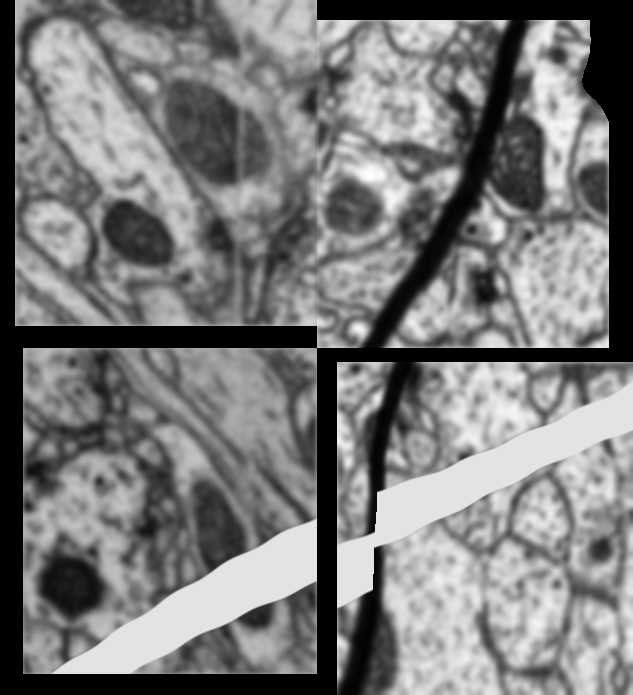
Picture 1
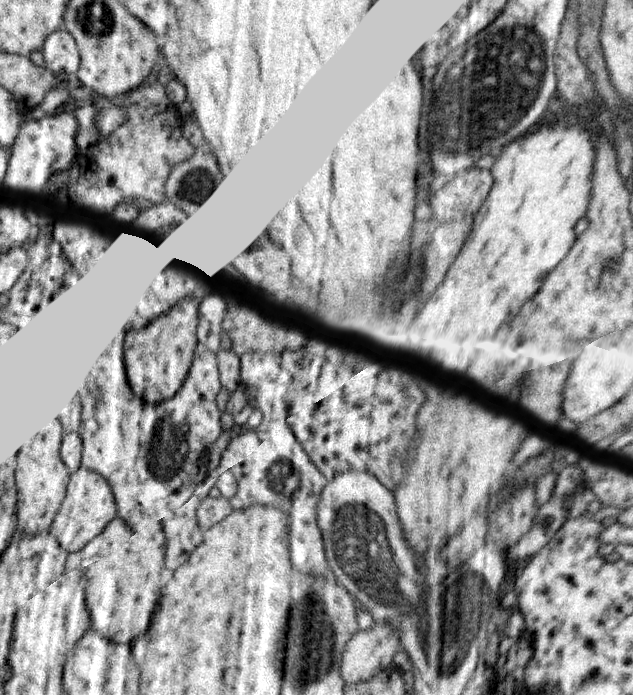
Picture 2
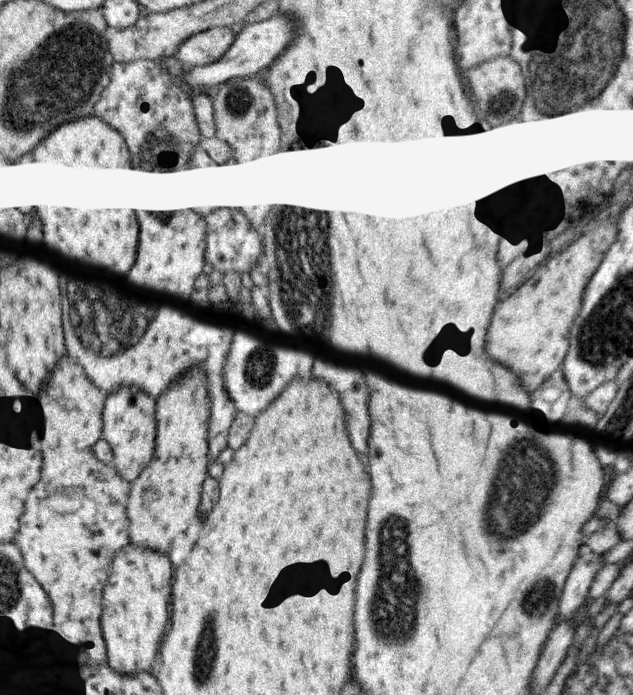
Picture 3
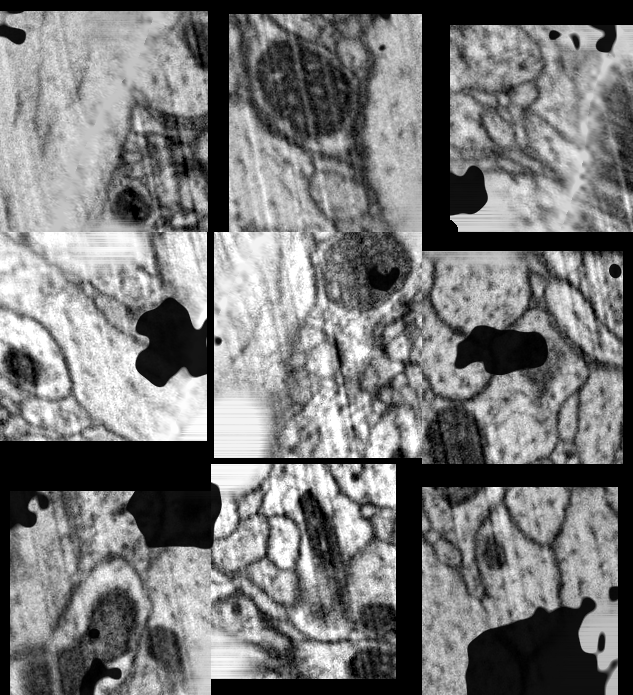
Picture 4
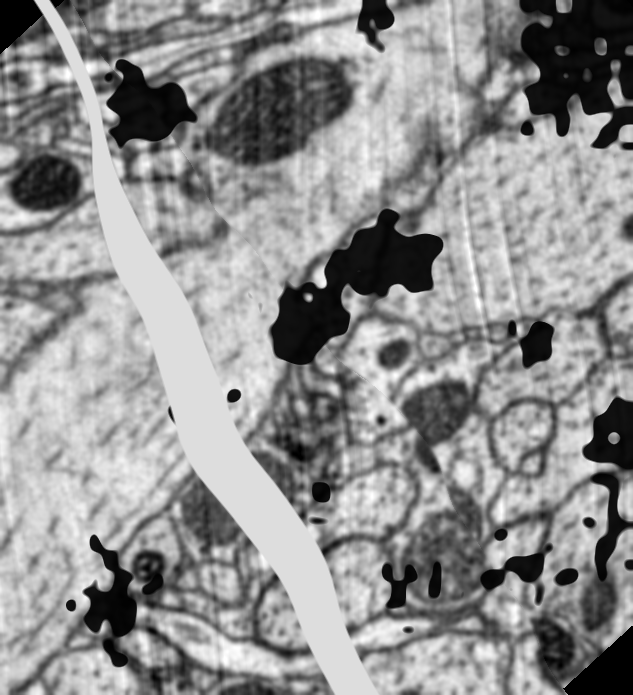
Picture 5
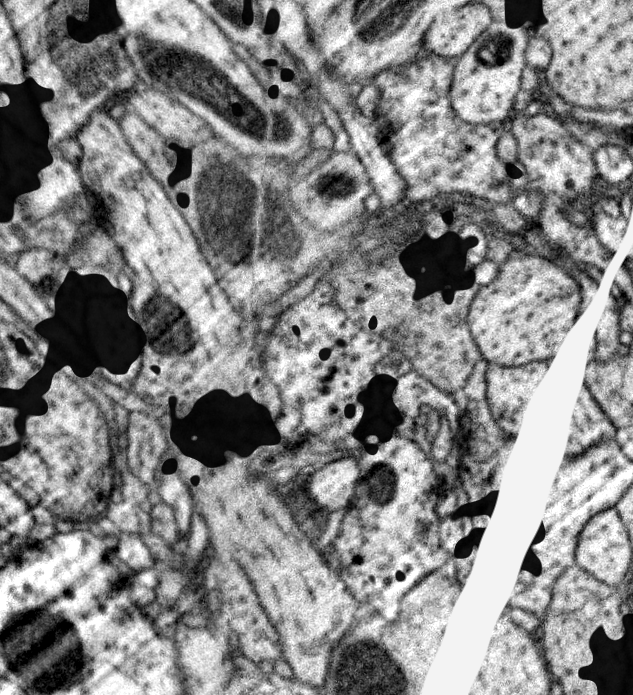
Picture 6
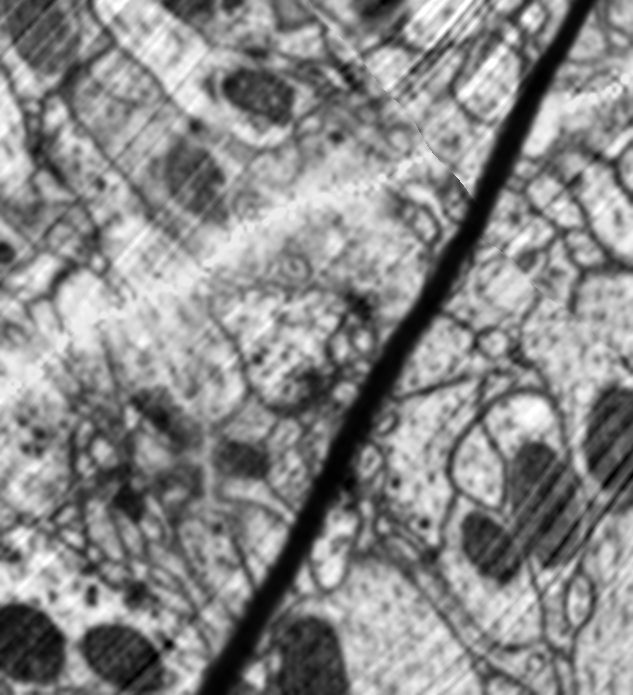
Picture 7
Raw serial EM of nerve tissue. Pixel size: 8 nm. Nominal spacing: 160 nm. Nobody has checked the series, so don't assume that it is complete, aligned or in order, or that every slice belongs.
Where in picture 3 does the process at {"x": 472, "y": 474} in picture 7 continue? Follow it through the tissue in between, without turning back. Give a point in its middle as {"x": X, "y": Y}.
{"x": 128, "y": 421}

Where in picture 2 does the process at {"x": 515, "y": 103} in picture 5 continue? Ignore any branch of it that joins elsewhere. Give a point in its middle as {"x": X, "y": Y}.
{"x": 372, "y": 652}

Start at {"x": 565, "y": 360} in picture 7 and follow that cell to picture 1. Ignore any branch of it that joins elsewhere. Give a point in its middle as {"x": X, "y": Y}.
{"x": 561, "y": 270}

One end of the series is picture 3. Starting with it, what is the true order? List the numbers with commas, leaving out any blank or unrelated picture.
3, 5, 4, 2, 1, 6, 7

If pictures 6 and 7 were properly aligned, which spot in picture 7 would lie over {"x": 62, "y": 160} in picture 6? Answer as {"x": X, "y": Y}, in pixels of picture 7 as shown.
{"x": 16, "y": 133}

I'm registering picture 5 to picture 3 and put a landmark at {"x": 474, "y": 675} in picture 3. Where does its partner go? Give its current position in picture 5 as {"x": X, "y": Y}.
{"x": 449, "y": 20}

